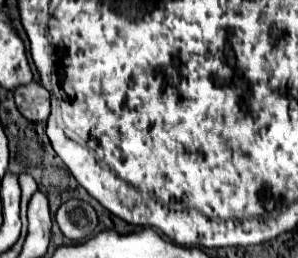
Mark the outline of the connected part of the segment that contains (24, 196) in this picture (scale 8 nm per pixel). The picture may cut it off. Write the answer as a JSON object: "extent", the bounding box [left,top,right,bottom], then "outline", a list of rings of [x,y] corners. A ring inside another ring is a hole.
{"extent":[19,174,37,210],"outline":[[[19,174],[19,186],[21,186],[21,210],[27,210],[29,198],[37,192],[37,184],[29,174]]]}

